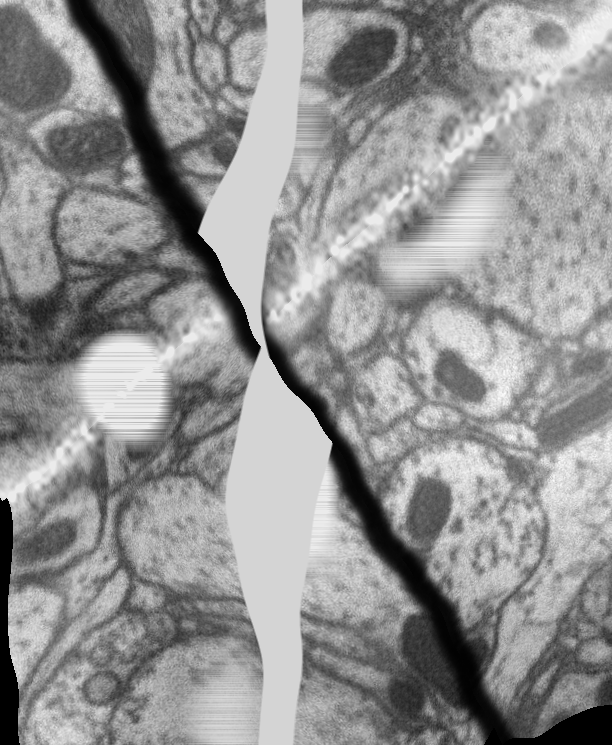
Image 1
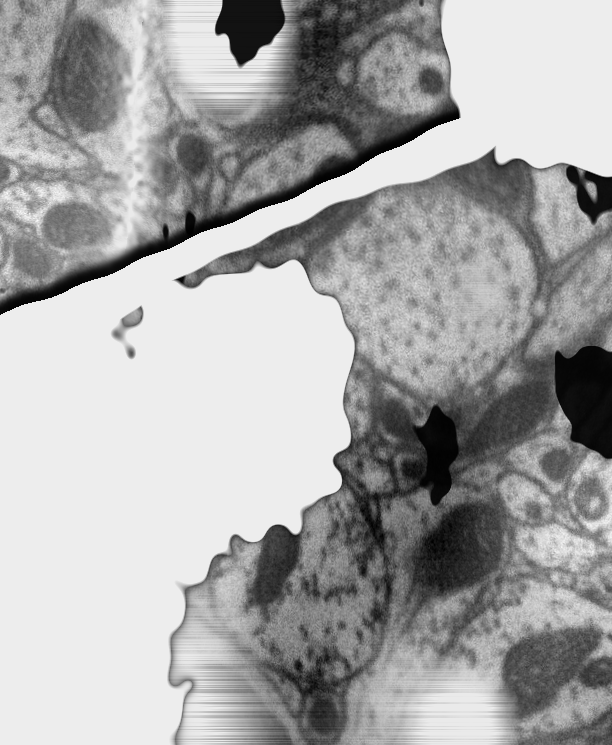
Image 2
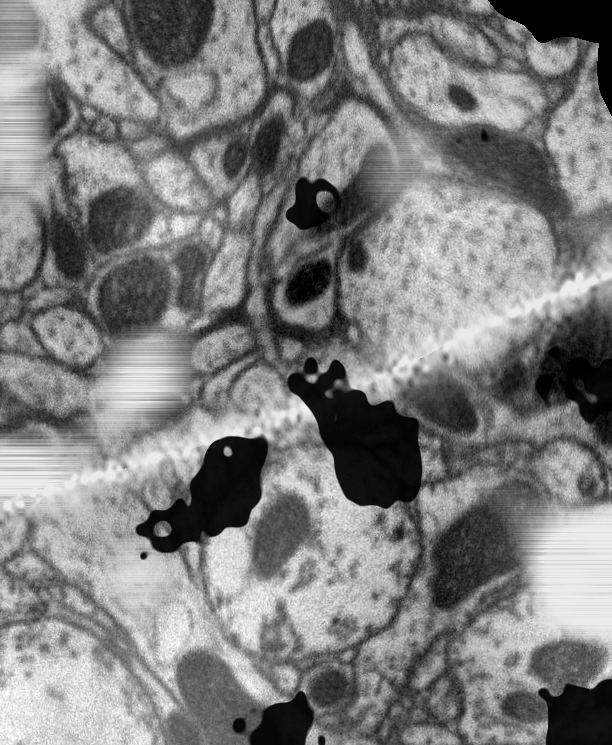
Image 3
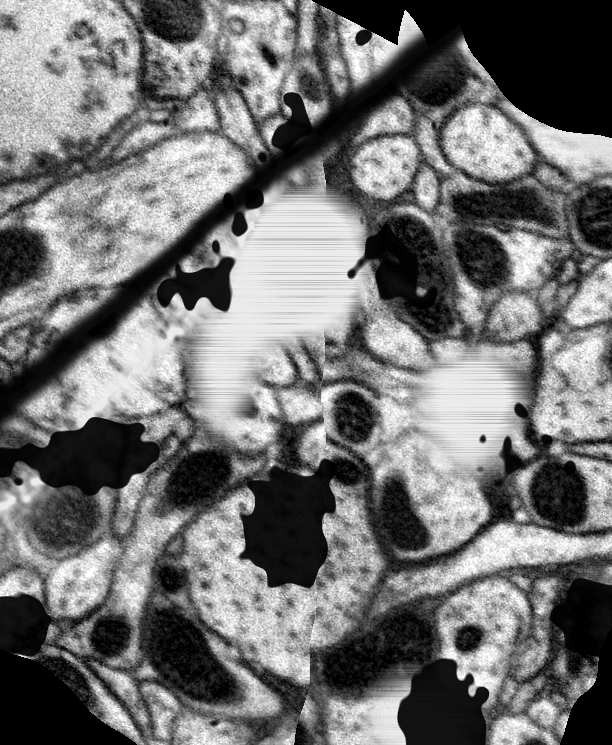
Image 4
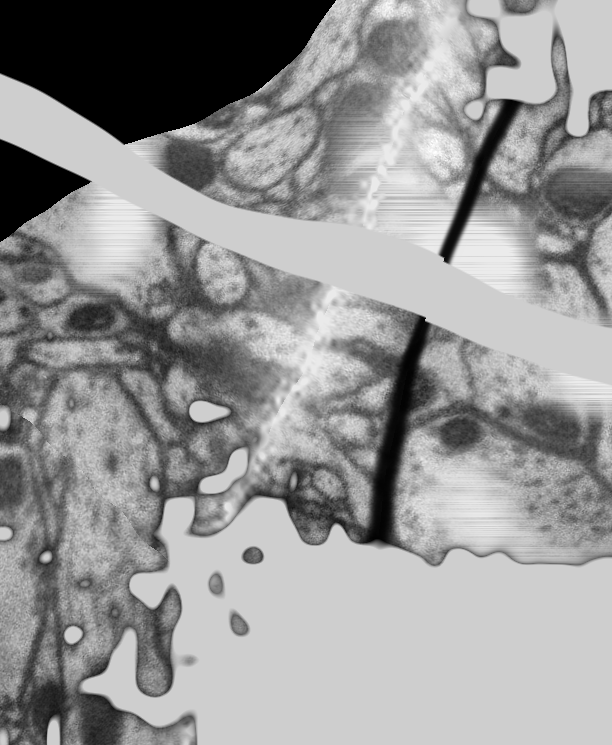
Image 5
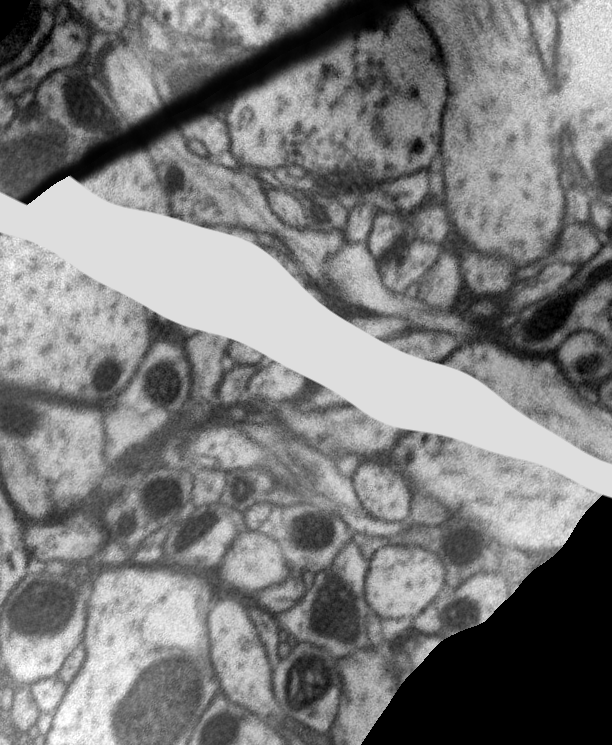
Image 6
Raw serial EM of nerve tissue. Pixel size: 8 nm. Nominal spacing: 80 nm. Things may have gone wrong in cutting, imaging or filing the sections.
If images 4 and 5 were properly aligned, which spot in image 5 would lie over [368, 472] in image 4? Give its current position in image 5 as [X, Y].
[474, 411]

